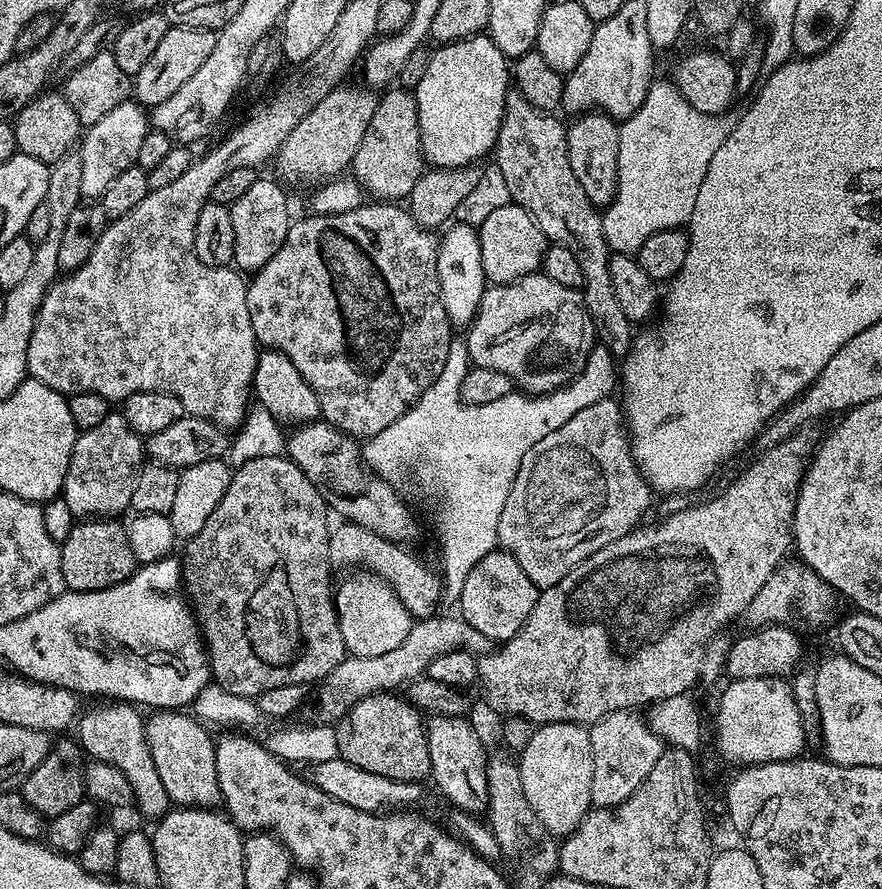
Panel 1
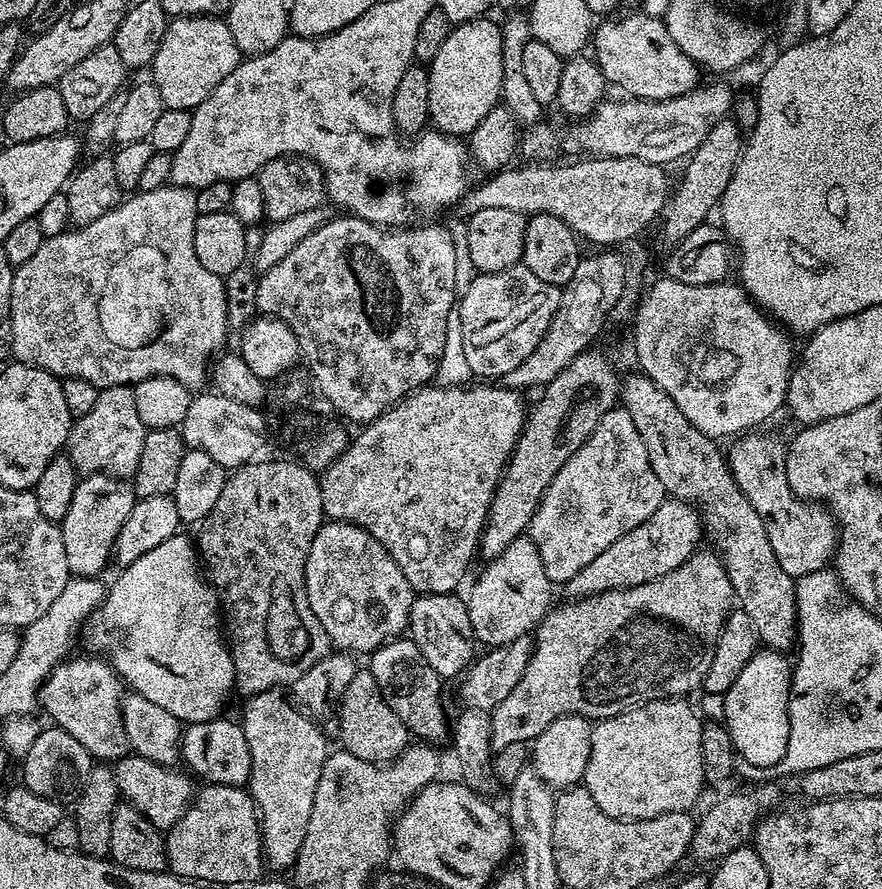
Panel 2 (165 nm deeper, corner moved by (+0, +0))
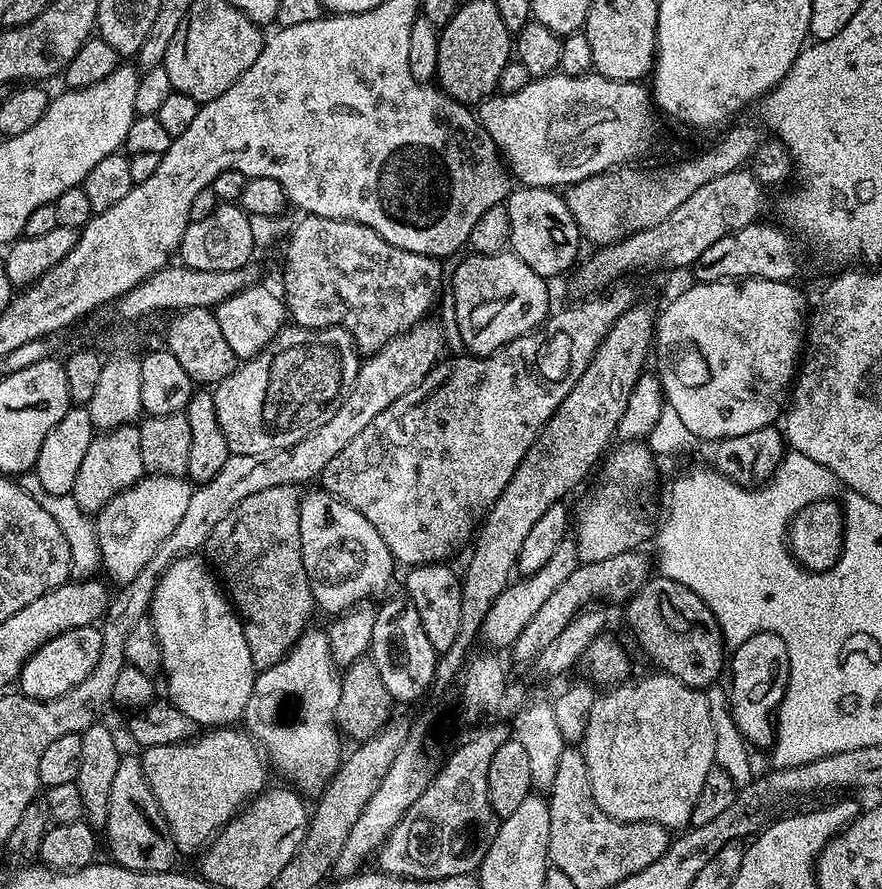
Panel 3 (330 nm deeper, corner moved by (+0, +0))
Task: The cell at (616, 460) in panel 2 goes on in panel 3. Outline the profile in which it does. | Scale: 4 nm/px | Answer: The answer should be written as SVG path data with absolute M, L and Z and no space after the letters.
M624 442L619 445L621 448L613 447L611 449L610 455L612 457L605 459L603 461L602 467L604 466L604 481L600 484L600 493L597 494L593 500L588 500L584 504L584 509L580 513L575 513L574 516L574 532L576 528L576 536L574 535L574 547L576 549L576 556L581 560L581 562L586 564L593 564L594 562L602 562L606 558L614 558L618 554L623 552L631 552L633 550L639 549L641 546L639 544L644 544L653 539L654 529L658 524L658 516L656 520L656 464L657 461L654 459L652 451L648 449L647 443L644 442Z

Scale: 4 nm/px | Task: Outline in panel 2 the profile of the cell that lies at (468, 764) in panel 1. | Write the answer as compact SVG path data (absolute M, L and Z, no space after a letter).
M397 638L371 653L370 670L374 674L374 682L378 682L378 690L382 698L402 718L409 733L424 742L437 742L449 735L450 720L444 717L444 704L440 701L440 677L422 658L422 650L410 638Z

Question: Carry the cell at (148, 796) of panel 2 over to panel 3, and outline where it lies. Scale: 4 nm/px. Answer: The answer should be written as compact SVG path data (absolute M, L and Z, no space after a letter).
M236 726L204 730L191 740L170 746L150 746L139 757L146 782L154 790L154 798L180 854L196 854L207 848L225 824L232 823L245 805L265 791L264 783L270 773L260 745L247 731Z

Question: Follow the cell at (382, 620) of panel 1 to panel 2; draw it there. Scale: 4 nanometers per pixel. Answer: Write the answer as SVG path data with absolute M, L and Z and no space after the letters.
M328 520L320 525L318 534L314 534L314 542L310 546L310 554L306 558L306 594L310 598L310 610L314 610L314 618L318 618L318 622L322 622L322 630L326 630L331 647L349 654L357 654L356 652L371 654L384 644L397 639L408 627L408 619L414 599L410 582L406 582L406 574L402 574L402 570L398 570L398 562L394 562L394 558L390 558L390 554L382 546L382 542L378 542L366 530L341 520Z

